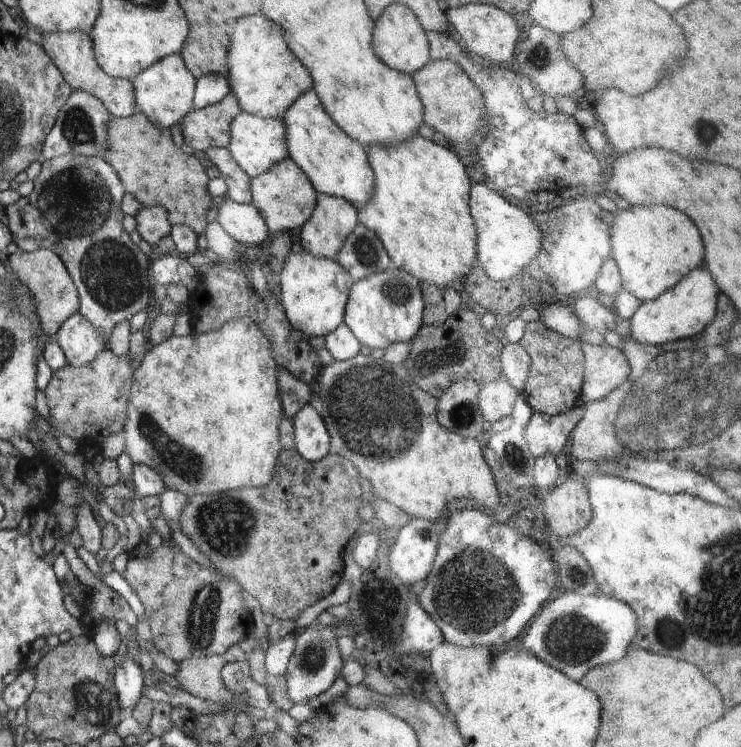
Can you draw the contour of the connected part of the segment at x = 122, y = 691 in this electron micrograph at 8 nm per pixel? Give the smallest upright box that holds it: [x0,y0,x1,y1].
[114,655,145,710]

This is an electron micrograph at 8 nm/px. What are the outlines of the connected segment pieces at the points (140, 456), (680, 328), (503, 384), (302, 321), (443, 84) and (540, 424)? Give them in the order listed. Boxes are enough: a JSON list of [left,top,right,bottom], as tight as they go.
[[123,317,284,496],[629,268,718,345],[479,376,518,425],[279,251,353,338],[411,59,486,145],[523,403,584,457]]

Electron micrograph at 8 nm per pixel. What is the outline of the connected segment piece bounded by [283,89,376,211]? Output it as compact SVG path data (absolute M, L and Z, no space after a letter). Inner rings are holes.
M313 89L304 92L290 106L283 122L286 126L289 158L306 174L317 194L342 198L357 211L370 204L376 180L369 164L367 150L356 140L346 136L330 119Z

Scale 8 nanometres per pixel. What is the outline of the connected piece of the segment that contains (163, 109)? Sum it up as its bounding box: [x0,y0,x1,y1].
[133,53,197,129]

